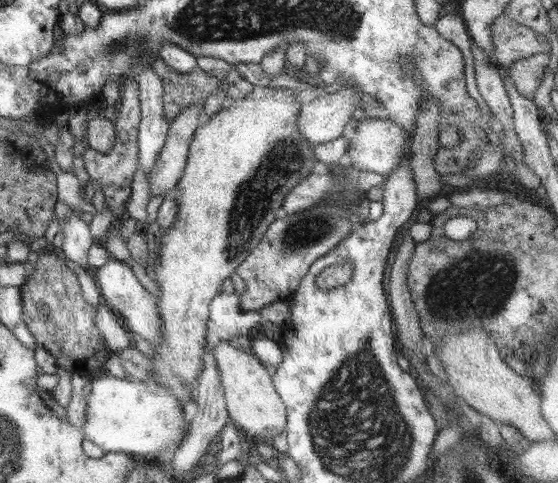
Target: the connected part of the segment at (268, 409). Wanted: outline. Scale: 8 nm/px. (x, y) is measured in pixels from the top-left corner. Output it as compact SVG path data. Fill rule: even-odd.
M230 341L213 345L213 355L225 390L230 422L258 444L269 444L286 429L287 408L276 392L272 372L250 350L236 349Z

